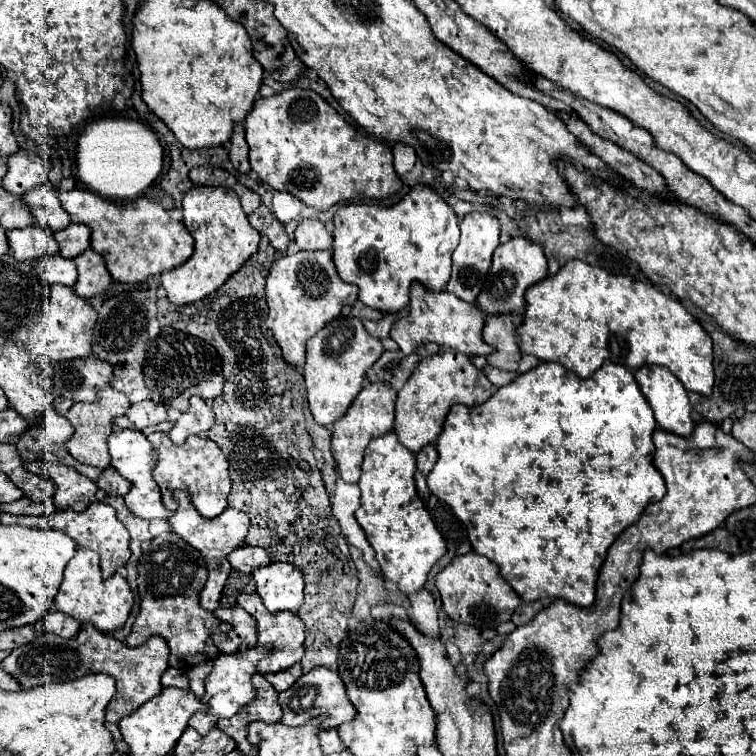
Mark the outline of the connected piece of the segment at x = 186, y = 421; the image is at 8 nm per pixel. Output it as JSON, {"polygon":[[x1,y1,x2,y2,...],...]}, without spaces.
{"polygon":[[193,397,189,411,181,413,181,417,177,419,169,437,173,443,183,445,189,435,207,433,213,427,213,421,215,421,215,415,213,415,211,407,207,407,207,403,201,397]]}

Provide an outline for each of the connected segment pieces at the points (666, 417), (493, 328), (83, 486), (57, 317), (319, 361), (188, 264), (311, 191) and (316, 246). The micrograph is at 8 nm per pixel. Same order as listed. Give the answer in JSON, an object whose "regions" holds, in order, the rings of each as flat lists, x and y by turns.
{"regions":[[[661,367,637,369,635,377,655,413,657,425,679,437,691,437,695,427,691,419,691,403,677,377]],[[501,315,501,317,487,317,483,327,483,339,495,351,487,357,491,367,503,371,517,371,521,361,521,349,517,343,517,327,521,323,521,315]],[[35,461,35,463,25,463,25,469,53,479,57,509,83,511,95,499,97,485,85,475,81,475,75,467,69,467,63,463]],[[51,285,49,301,41,311,39,321,29,333,29,351,37,357,39,363,43,363,45,359,49,359,51,363,57,363,61,359,89,357,91,355,91,335,93,335,95,323,97,323,97,313,85,299,77,297,71,287]],[[337,317,307,343,303,379,309,409,313,413,315,423,331,427,345,415,345,411,351,407,351,403,363,389,367,369,377,361,381,353,383,353,381,341,371,337,359,319,351,317]],[[193,187,183,197,183,223,195,239,195,253,179,267,161,273,161,285,173,305,189,305,217,291,257,253,259,233,249,225,237,193,225,187]],[[287,89,273,97,259,97,245,121,249,161,257,177,275,191,295,195,305,205,327,211,333,205,357,201,361,197,383,199,397,193,403,183,393,169,393,151,387,143,359,133,321,95,307,89]],[[303,219,295,229,295,241,301,251,329,251,333,237,319,219]]]}

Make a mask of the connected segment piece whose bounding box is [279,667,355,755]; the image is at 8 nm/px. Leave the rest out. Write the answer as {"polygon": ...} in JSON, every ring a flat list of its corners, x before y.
{"polygon":[[317,667,305,675,301,675,293,687,289,687,287,691,281,691,279,693,279,705,283,709,283,717,281,717,281,723,283,725,289,725,289,727,299,727,299,725,305,725,307,721,311,721,313,717,319,717,319,715,327,715,325,723,321,723,323,729,327,731,319,731,319,743,321,743,321,751,325,755,331,755,335,751,343,751,345,745,341,743,337,731,333,727,339,727,341,723,345,721,351,721,355,717,355,709,351,705,351,701,347,699,347,693,345,693,345,685,343,681,339,679,339,675,327,667]]}

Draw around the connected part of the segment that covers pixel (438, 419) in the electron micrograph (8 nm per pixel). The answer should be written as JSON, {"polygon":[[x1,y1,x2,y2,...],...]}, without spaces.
{"polygon":[[443,351,439,355,427,357,417,365,409,381,397,393,397,415,393,431,397,433,401,445,405,445,411,453,419,453,425,445,433,443,439,437,441,425,451,405,461,403,467,407,475,407,485,403,491,393,495,393,495,387,487,381,483,371,475,369,475,365,463,353]]}

